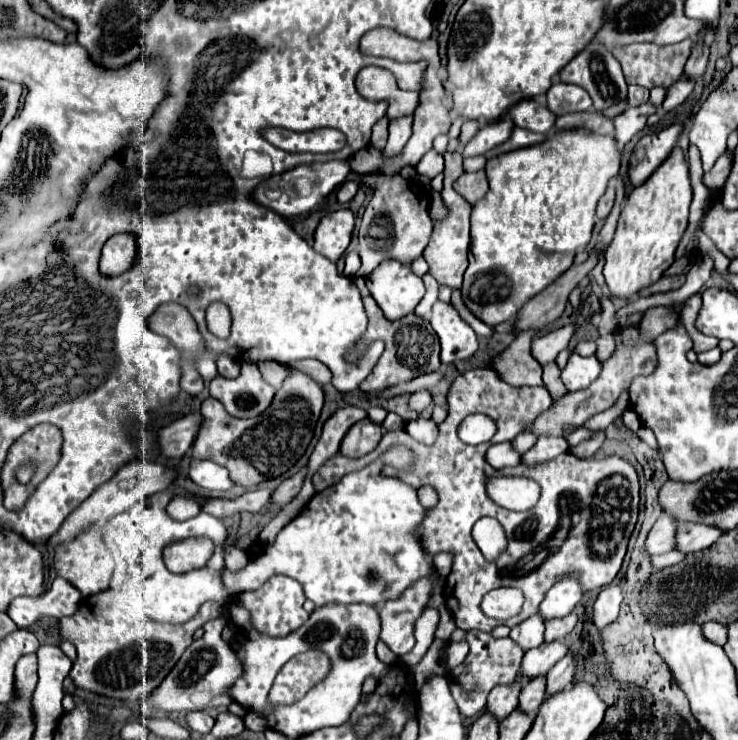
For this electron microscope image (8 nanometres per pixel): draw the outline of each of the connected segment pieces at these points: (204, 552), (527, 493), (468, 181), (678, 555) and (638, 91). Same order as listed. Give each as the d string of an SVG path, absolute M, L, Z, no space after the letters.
M206 537L182 539L164 549L164 563L172 573L186 573L200 569L210 559L214 547Z
M492 477L486 490L496 505L510 511L530 511L540 499L540 485L528 477Z
M480 169L480 171L474 171L474 173L464 173L460 175L460 179L456 181L456 187L454 187L458 193L462 193L462 197L468 201L468 203L476 203L478 199L482 199L486 193L488 193L488 179L486 179L486 173Z
M674 550L663 555L651 556L651 564L654 569L661 570L665 567L677 564L685 558L686 554Z
M638 85L628 87L628 105L642 105L648 101L648 91Z

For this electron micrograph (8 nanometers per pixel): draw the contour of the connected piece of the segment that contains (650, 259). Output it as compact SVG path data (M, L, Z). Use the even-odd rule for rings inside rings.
M676 147L644 185L634 187L622 209L616 235L606 251L604 263L604 279L614 299L630 301L640 293L640 289L656 283L672 265L678 243L688 227L690 199L692 187L688 163L682 149Z

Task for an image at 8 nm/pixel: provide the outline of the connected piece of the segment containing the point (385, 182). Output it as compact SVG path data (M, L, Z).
M374 175L372 187L374 187L374 195L362 215L360 233L358 233L358 241L360 241L358 253L362 259L362 267L358 271L360 277L370 275L386 259L396 259L400 263L410 265L414 259L422 257L422 251L428 245L432 233L432 223L428 215L430 201L426 191L418 183L406 181L400 175L394 177Z

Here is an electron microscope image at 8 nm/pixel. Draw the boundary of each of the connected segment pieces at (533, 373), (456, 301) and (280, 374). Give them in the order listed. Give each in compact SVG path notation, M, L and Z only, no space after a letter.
M526 329L518 333L514 343L492 361L492 369L496 369L506 383L516 387L544 385L542 367L530 353L530 343L538 333L540 329Z
M452 291L452 305L454 305L456 311L460 313L460 317L474 329L474 333L476 333L478 337L492 337L492 335L494 335L494 327L482 323L482 321L480 321L478 317L474 317L474 315L470 313L470 309L462 303L462 299L460 299L460 291Z
M264 361L264 363L258 363L258 369L262 373L262 377L272 385L272 387L280 387L288 369L284 365L278 365L276 361Z

